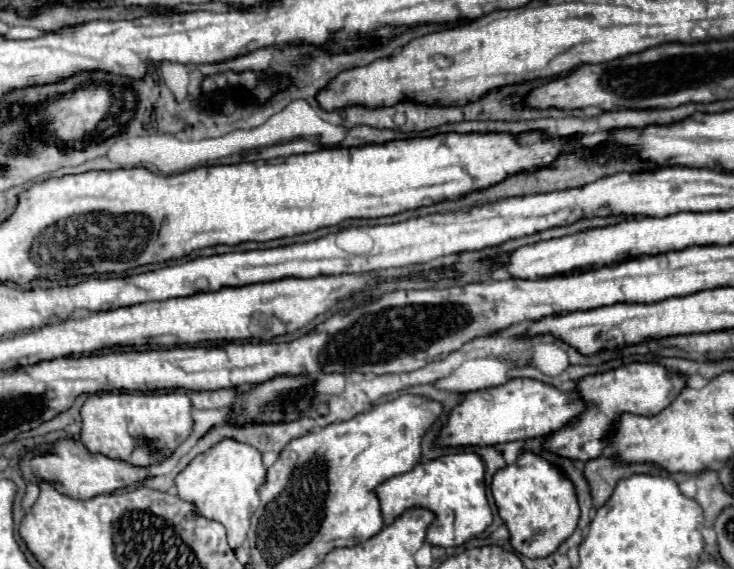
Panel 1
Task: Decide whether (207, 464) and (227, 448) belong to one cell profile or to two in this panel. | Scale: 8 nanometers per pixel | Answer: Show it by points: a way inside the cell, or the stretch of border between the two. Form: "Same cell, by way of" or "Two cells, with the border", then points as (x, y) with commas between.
Same cell, by way of (215, 453)

